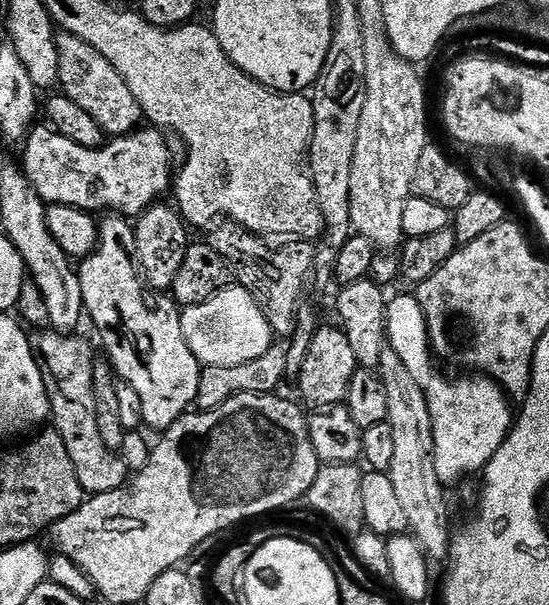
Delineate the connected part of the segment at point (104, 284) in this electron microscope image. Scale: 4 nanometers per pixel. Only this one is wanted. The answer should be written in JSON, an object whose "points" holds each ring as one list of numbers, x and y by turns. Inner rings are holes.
{"points":[[115,213,107,216,105,223,99,224,100,239,96,250,86,256,79,264,80,284,87,318,92,318,96,331,100,334,100,343,104,346,107,362,123,382,128,383,142,400,143,426,149,432,163,433,174,421,178,421,195,404,198,397,198,381,202,365,190,353,186,337,182,337,181,308,171,294,151,290,140,274,134,258,136,254,136,228,127,218]]}

